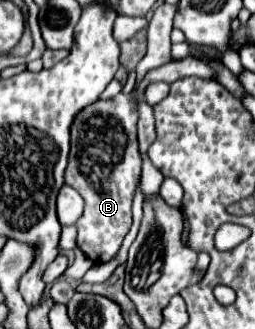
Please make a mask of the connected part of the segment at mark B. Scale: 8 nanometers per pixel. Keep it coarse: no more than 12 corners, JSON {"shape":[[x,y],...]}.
{"shape":[[185,57],[77,113],[65,183],[85,199],[77,247],[109,261],[131,227],[149,83],[211,67]]}

